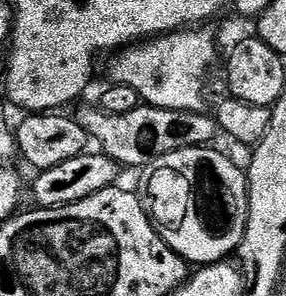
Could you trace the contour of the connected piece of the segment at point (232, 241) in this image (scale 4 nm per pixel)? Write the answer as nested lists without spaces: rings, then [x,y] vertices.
[[[211,146],[181,148],[181,152],[161,156],[146,171],[145,205],[155,229],[173,252],[199,268],[230,259],[242,244],[247,227],[244,167],[215,149]]]

